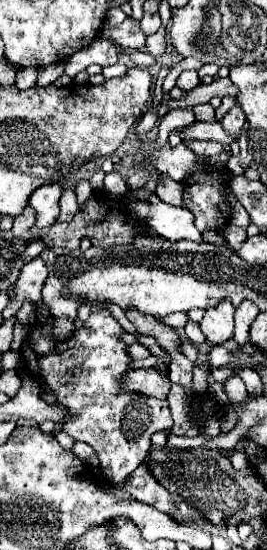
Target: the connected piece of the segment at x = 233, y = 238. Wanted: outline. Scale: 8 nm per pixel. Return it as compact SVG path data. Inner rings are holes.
M227 227L227 229L223 231L223 235L225 235L225 239L227 239L227 243L229 243L229 247L231 247L233 251L239 251L241 243L247 239L245 229L241 229L241 227Z

